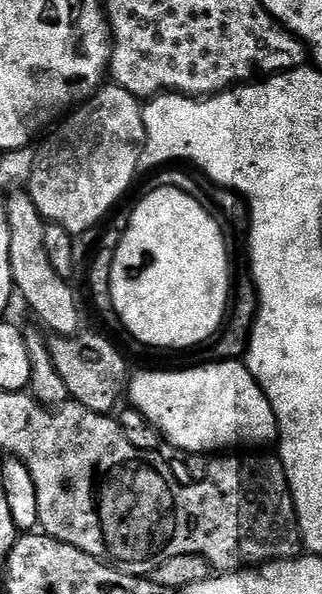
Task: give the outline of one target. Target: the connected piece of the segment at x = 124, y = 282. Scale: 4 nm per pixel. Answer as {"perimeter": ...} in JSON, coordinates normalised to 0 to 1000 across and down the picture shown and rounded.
{"perimeter":[[[478,318],[416,354],[404,359],[404,374],[379,392],[366,412],[354,419],[354,441],[348,443],[348,463],[342,465],[342,495],[354,512],[354,525],[363,539],[379,539],[379,547],[441,581],[469,581],[478,588],[590,588],[599,581],[627,581],[655,572],[689,539],[702,535],[702,517],[720,498],[720,465],[714,466],[714,426],[708,407],[689,397],[689,386],[661,357],[612,330],[575,325],[565,318]]]}

